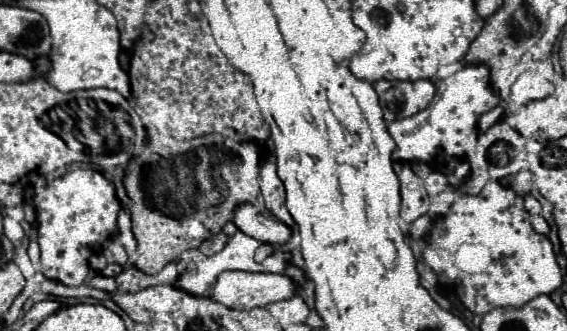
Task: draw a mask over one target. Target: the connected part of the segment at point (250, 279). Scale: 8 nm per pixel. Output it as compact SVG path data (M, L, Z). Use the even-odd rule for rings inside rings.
M223 271L211 285L207 297L231 309L265 307L293 295L293 283L285 275Z

